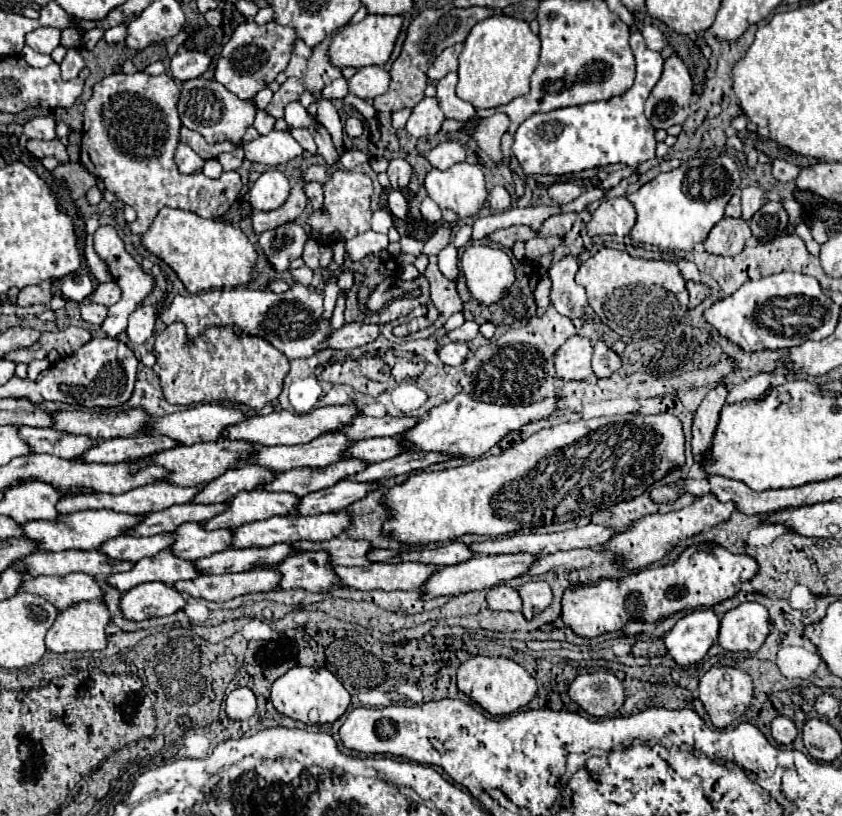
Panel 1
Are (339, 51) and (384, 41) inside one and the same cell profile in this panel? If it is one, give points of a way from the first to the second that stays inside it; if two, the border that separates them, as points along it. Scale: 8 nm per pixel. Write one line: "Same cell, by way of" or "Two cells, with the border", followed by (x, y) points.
Same cell, by way of (362, 49)

